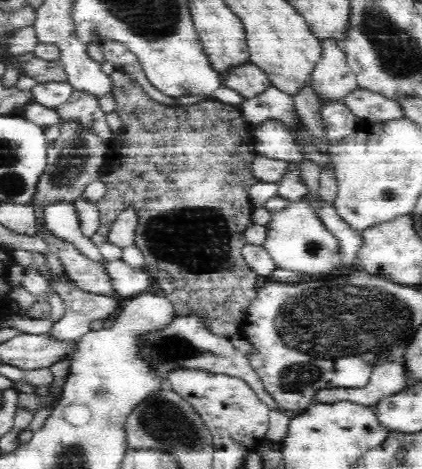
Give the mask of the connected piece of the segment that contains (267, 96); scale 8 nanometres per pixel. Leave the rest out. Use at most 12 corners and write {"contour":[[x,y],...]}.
{"contour":[[273,85],[241,103],[246,121],[283,122],[296,132],[299,114],[292,95]]}

